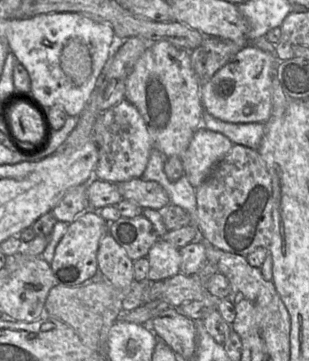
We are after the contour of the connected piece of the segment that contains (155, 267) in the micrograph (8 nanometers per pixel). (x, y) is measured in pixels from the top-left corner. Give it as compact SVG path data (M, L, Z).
M159 239L149 250L148 280L165 280L180 272L181 253L172 243Z

